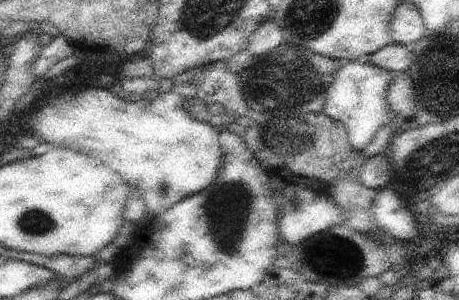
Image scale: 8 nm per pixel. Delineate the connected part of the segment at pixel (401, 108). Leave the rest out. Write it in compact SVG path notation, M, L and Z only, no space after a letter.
M408 72L404 74L394 74L394 78L390 80L388 86L388 106L392 108L394 114L400 114L404 118L414 118L416 112L416 92L414 92L414 84L408 76Z

